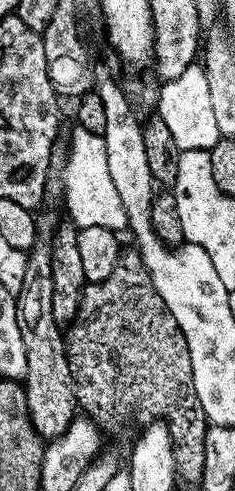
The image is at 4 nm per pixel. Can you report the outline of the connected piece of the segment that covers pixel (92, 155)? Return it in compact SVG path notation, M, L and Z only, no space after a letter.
M76 126L72 139L66 142L66 157L62 177L64 179L63 205L68 205L71 225L86 228L110 228L120 232L127 227L126 208L118 197L118 188L110 180L110 164L106 164L106 144L103 134L86 132L86 128Z

